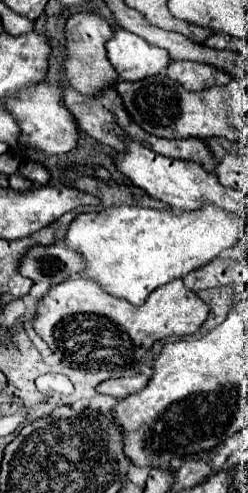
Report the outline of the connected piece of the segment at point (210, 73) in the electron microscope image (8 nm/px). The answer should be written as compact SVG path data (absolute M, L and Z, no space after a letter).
M172 61L168 65L168 75L182 83L188 91L202 91L208 81L214 85L228 85L232 81L232 75L226 71L216 71L216 67L196 61Z

